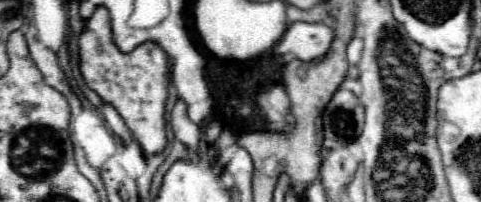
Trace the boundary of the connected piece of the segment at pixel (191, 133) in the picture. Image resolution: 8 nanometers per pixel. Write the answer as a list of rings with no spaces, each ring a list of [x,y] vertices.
[[[179,99],[171,111],[171,125],[175,131],[175,137],[185,143],[189,149],[197,151],[199,147],[199,125],[195,125],[185,111],[185,103]]]

